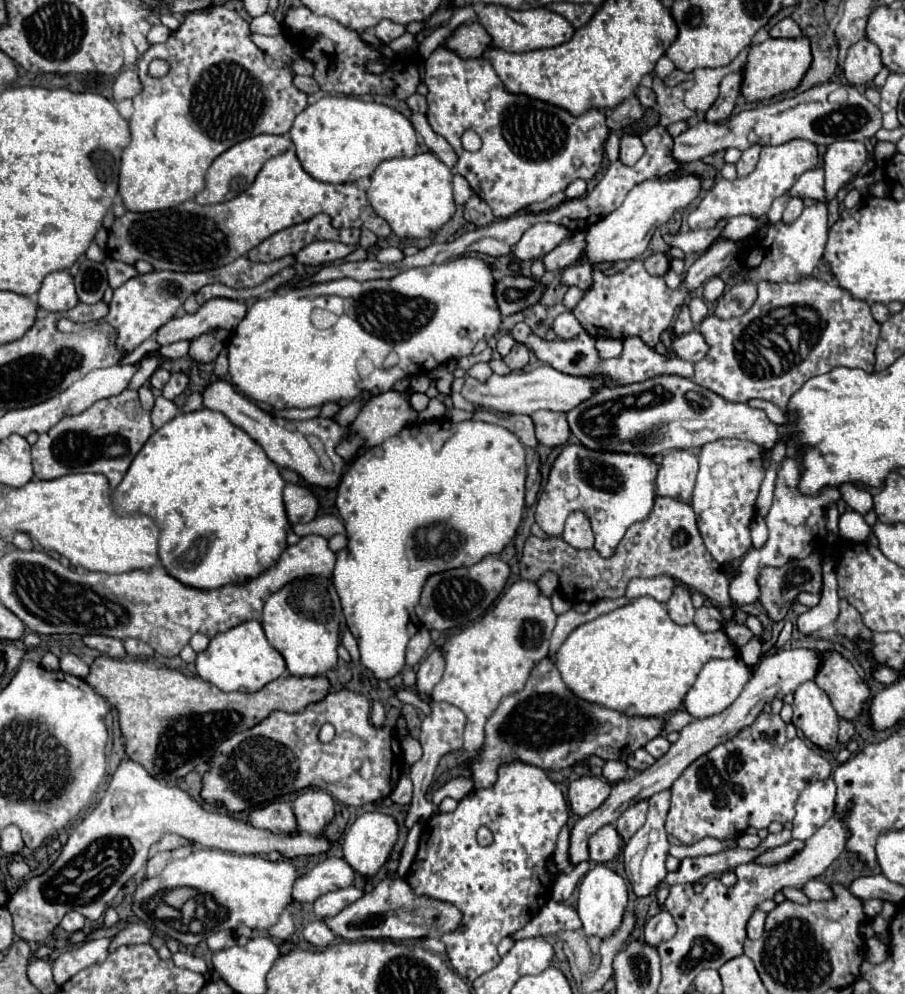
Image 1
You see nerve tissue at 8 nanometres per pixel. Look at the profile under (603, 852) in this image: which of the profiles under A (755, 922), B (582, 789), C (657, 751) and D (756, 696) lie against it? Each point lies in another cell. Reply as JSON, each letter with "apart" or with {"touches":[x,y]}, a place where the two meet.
{"A":"apart","B":"apart","C":"apart","D":{"touches":[590,837]}}

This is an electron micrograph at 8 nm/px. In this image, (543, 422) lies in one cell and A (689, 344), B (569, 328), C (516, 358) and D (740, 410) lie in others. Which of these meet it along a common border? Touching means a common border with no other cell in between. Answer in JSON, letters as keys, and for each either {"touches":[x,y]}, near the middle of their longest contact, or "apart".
{"A":"apart","B":"apart","C":"apart","D":{"touches":[568,424]}}

